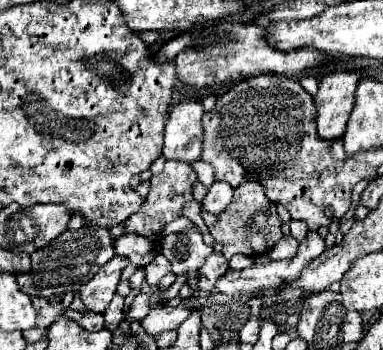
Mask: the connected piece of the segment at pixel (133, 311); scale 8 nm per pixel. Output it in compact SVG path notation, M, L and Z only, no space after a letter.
M141 293L134 298L130 310L128 313L128 316L126 317L126 320L129 323L132 323L133 321L139 321L143 320L149 313L149 307L152 303L151 300L151 294L149 293Z

